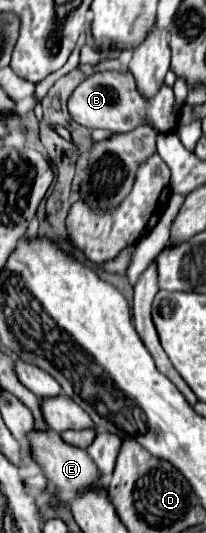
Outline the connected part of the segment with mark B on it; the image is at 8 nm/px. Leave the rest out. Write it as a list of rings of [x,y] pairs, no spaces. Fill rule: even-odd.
[[[110,70],[96,72],[84,78],[68,98],[68,112],[78,124],[86,126],[88,130],[104,128],[114,132],[130,132],[141,124],[151,124],[158,132],[172,132],[176,128],[174,120],[180,118],[180,106],[176,104],[174,90],[170,86],[162,84],[162,88],[152,98],[144,98],[138,92],[136,80],[130,72],[110,72]]]

